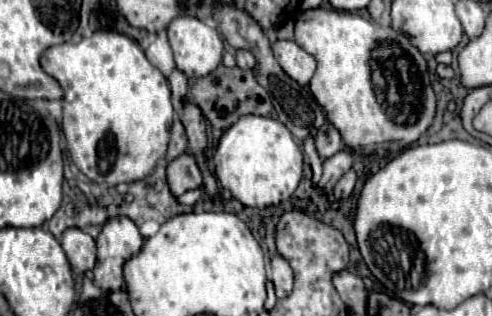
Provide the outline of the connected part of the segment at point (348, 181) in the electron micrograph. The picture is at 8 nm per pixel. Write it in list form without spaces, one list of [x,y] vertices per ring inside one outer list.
[[[351,169],[351,171],[347,171],[339,181],[337,181],[337,185],[335,185],[335,189],[333,189],[333,195],[335,195],[335,199],[343,199],[343,197],[349,197],[351,193],[353,193],[353,187],[355,187],[355,181],[357,181],[357,175],[355,175],[355,171]]]

